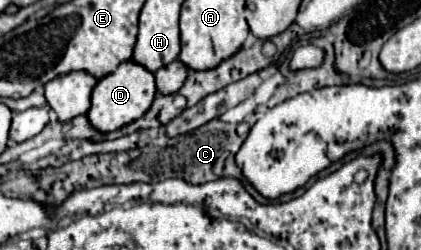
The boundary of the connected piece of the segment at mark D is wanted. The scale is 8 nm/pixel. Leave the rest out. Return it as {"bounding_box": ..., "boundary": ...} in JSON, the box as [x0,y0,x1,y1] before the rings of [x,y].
{"bounding_box":[88,62,156,132],"boundary":[[[122,62],[112,74],[98,80],[94,92],[92,92],[92,106],[88,110],[88,118],[92,126],[100,132],[112,132],[122,128],[124,124],[130,124],[132,120],[138,120],[148,112],[152,106],[152,100],[156,96],[156,78],[154,74],[144,68],[138,62]]]}

